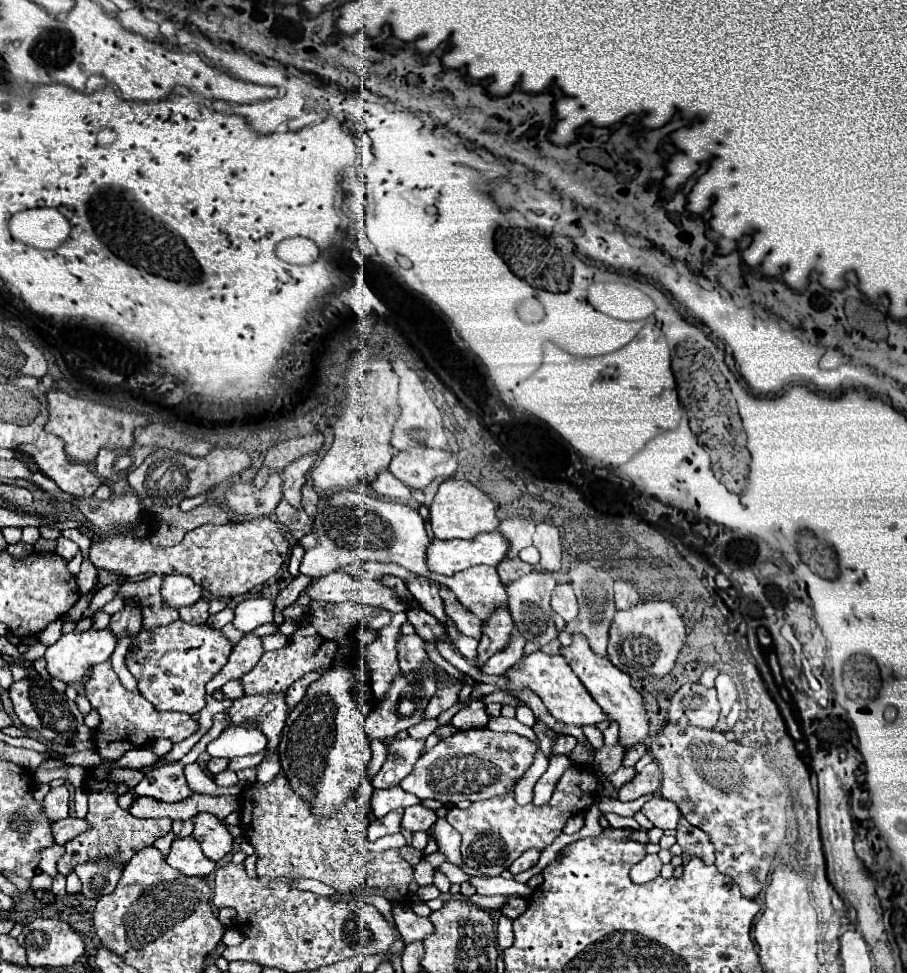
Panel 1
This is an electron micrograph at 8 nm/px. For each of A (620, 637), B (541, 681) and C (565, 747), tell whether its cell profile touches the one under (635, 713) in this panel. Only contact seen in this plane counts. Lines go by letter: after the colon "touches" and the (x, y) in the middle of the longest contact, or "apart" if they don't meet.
A: touches (618, 667)
B: touches (584, 685)
C: apart

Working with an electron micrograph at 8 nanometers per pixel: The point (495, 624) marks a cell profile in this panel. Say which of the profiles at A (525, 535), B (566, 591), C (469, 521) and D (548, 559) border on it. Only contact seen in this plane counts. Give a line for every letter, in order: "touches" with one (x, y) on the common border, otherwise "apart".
A: apart
B: apart
C: apart
D: apart

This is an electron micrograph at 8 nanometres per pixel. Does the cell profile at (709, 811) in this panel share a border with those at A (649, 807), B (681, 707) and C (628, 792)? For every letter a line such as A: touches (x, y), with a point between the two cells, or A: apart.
A: touches (673, 802)
B: touches (689, 724)
C: touches (661, 774)

